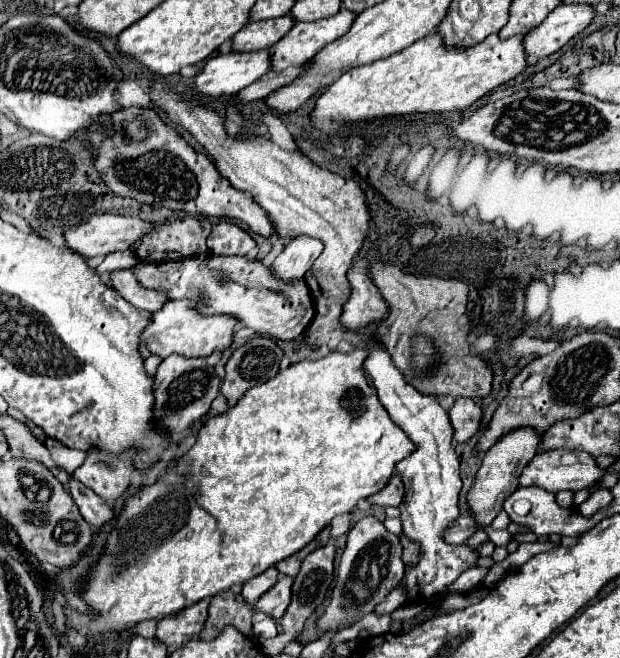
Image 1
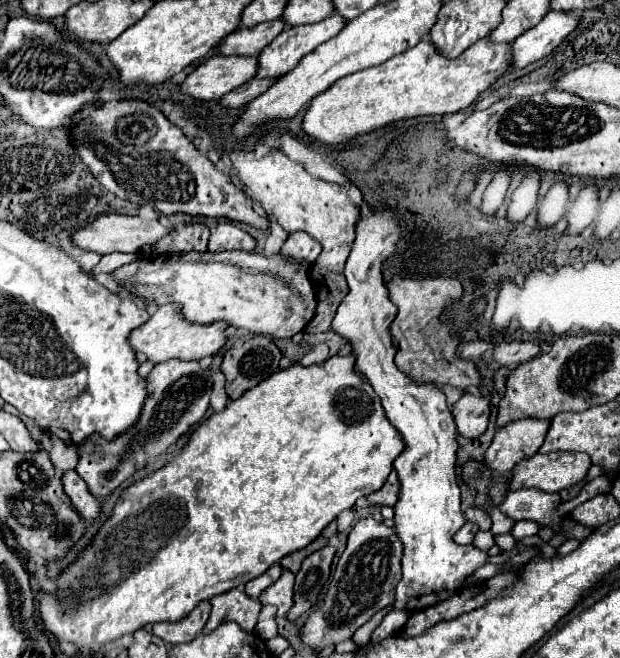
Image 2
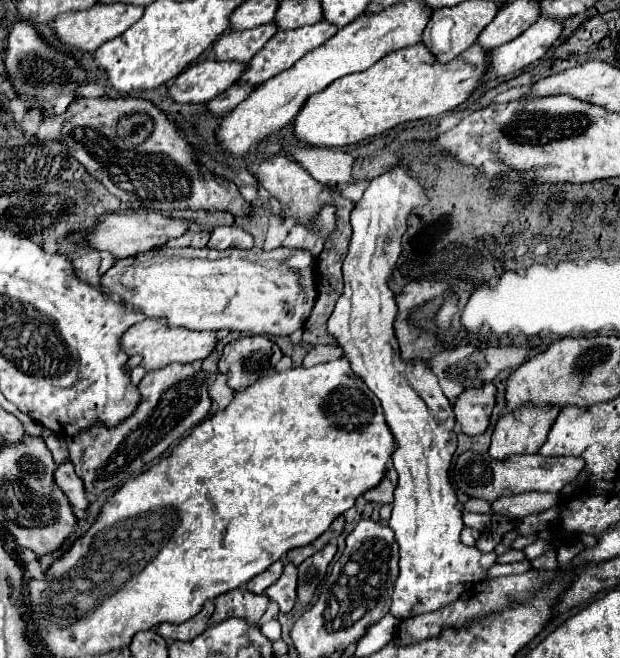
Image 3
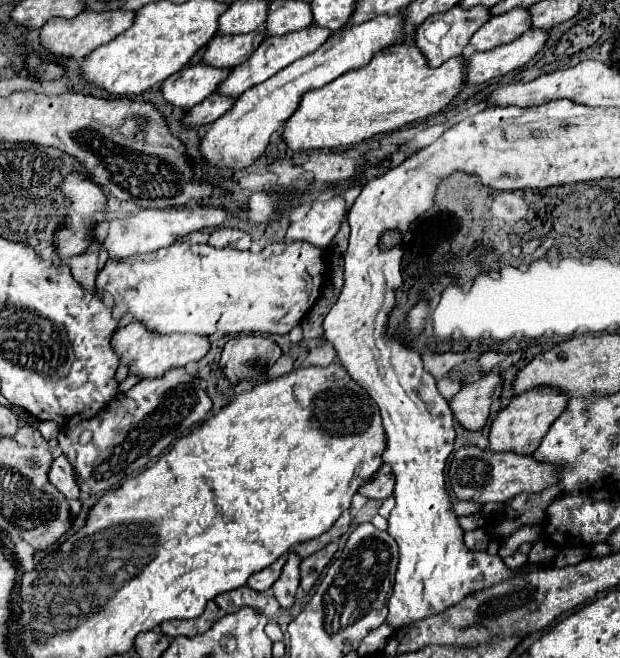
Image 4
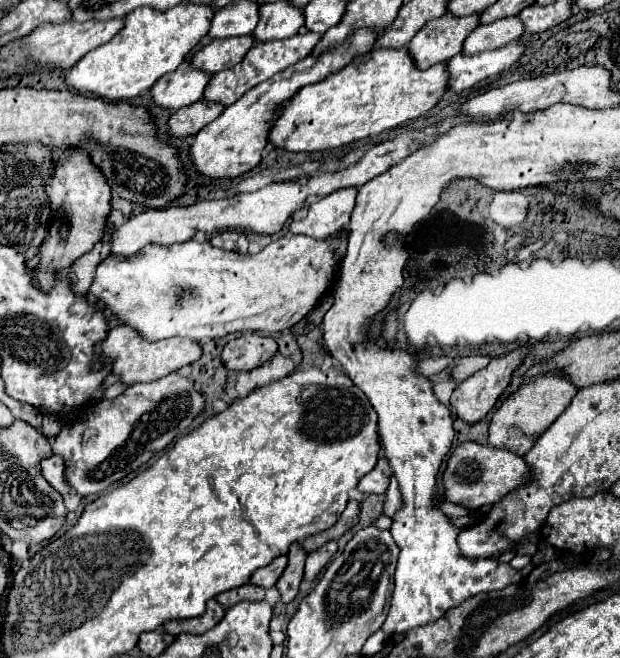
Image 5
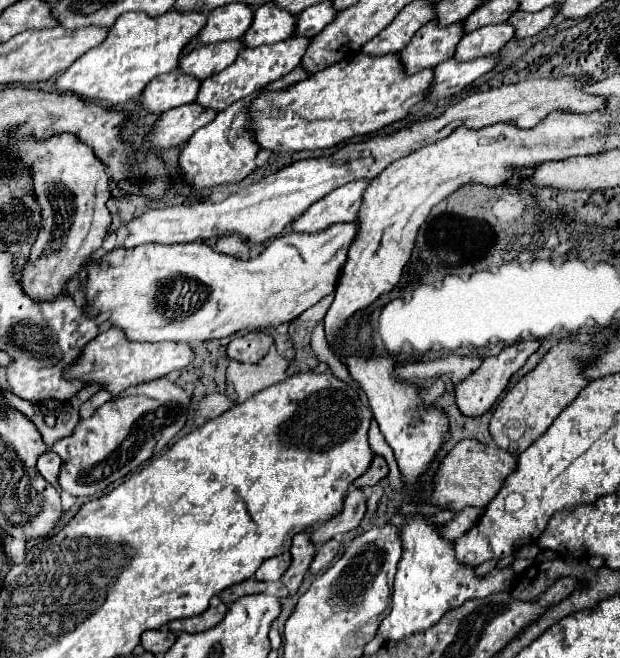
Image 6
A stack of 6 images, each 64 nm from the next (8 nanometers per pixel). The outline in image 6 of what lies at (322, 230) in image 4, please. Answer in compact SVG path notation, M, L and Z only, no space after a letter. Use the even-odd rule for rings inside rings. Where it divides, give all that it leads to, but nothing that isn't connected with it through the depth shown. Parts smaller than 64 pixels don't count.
M354 180L342 188L332 190L322 200L314 202L296 222L296 232L318 232L336 222L354 222L356 212L360 212L360 196L364 196L368 180Z

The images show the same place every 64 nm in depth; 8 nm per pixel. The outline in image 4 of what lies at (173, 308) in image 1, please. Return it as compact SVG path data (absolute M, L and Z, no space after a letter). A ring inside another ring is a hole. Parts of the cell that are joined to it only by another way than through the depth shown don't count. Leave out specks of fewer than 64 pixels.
M130 322L122 328L118 328L112 336L112 350L120 358L120 364L128 366L130 374L136 374L140 378L156 378L162 376L162 372L168 372L172 368L182 368L188 362L198 362L208 352L208 338L196 336L196 334L152 334L148 332L140 322Z

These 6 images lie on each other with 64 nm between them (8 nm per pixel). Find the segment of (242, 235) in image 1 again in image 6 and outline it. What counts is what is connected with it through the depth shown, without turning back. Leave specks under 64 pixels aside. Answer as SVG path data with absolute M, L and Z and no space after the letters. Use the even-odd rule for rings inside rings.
M234 234L234 236L222 236L222 238L218 238L216 244L214 244L214 248L216 248L218 252L228 254L228 256L238 258L238 260L250 258L250 254L248 254L248 244L246 244L240 236L236 236L236 234Z

